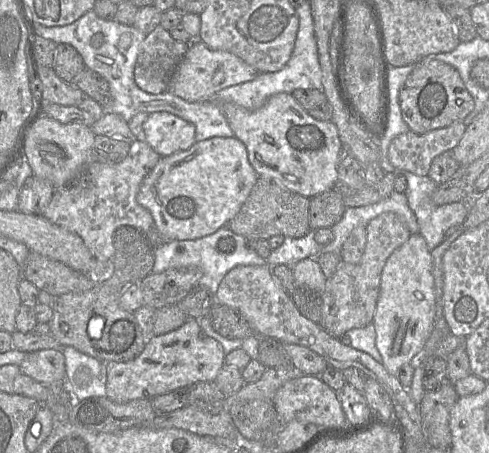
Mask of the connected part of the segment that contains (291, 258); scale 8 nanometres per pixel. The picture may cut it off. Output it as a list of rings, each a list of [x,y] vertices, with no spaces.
[[[315,230],[301,238],[285,237],[283,244],[272,250],[267,258],[268,265],[286,265],[293,268],[298,262],[317,255],[323,246],[314,239]]]

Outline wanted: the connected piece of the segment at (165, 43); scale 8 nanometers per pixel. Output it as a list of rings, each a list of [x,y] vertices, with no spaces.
[[[160,25],[140,45],[134,69],[136,85],[149,94],[168,91],[170,80],[190,43],[174,40]]]

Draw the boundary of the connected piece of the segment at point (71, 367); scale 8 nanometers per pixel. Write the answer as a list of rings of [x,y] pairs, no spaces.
[[[73,347],[62,348],[66,366],[65,389],[72,400],[106,395],[106,364]]]

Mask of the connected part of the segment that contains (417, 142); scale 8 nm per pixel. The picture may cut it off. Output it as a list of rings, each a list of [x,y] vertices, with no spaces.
[[[463,121],[425,134],[417,134],[409,130],[391,141],[388,159],[398,171],[427,176],[432,161],[442,153],[453,150],[465,130],[466,125]]]

